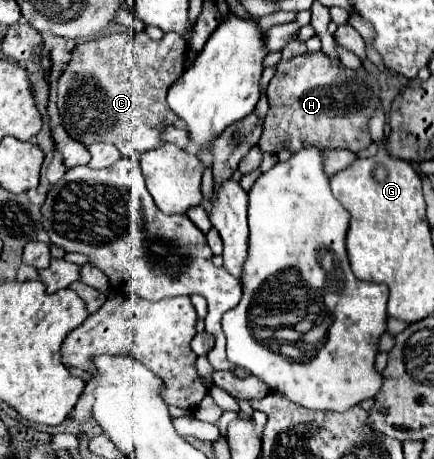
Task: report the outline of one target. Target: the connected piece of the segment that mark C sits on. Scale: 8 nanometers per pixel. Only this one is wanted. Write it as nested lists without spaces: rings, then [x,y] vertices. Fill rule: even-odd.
[[[120,31],[94,37],[76,47],[68,69],[58,81],[58,111],[66,133],[84,145],[98,141],[110,143],[122,157],[138,159],[142,153],[156,149],[160,145],[160,131],[178,121],[166,105],[166,91],[184,73],[186,53],[188,43],[178,33],[164,33],[160,41],[152,41],[146,33],[134,35],[132,31]]]

